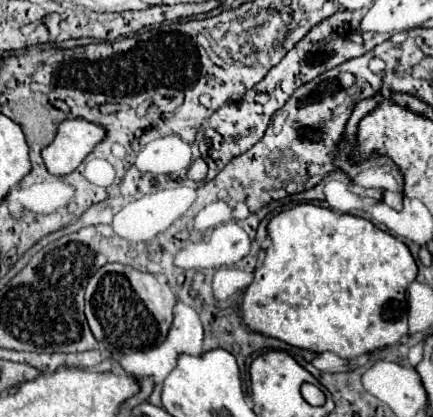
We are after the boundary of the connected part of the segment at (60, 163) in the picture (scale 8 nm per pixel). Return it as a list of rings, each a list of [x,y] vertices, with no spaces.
[[[84,119],[64,121],[60,123],[52,145],[42,151],[42,159],[52,175],[68,175],[84,161],[84,157],[102,137],[102,127],[94,123],[88,123]]]

